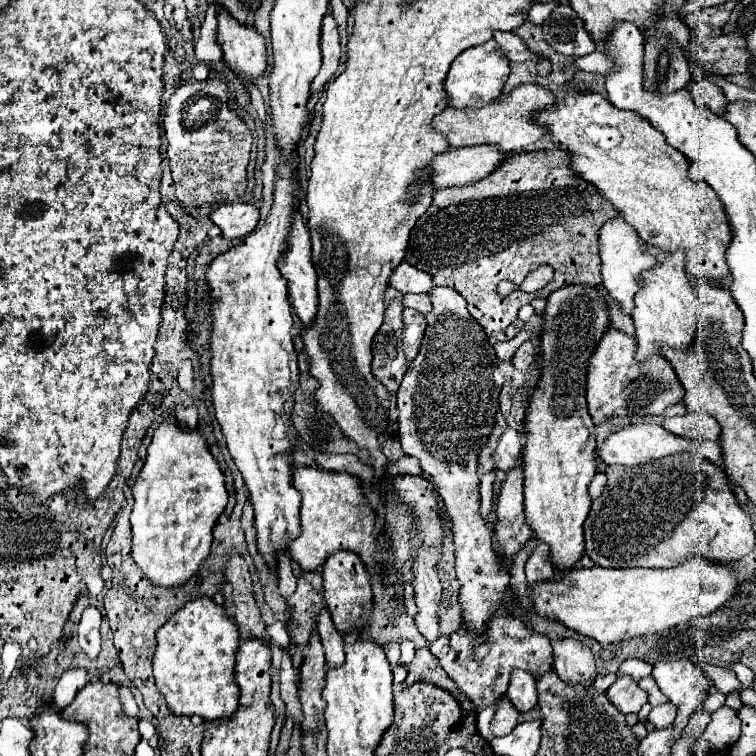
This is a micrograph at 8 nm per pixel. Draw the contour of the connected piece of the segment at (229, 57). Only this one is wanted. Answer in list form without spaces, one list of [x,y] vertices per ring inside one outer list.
[[[216,9],[218,15],[218,41],[224,51],[224,61],[238,79],[252,85],[268,71],[268,55],[264,37],[254,27],[244,27],[234,21],[226,9]]]

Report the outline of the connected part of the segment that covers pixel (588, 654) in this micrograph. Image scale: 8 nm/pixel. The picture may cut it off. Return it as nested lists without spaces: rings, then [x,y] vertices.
[[[552,639],[554,649],[554,671],[560,679],[568,683],[584,683],[596,679],[596,667],[592,651],[580,641],[568,639]]]

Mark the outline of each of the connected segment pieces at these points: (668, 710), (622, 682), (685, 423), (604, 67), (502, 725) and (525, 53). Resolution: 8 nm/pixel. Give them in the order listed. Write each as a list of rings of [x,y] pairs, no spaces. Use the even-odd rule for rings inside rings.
[[[668,701],[668,703],[652,707],[652,711],[648,715],[648,723],[652,723],[656,729],[660,729],[660,727],[668,727],[670,723],[674,723],[674,717],[676,717],[676,705],[672,705]]]
[[[620,675],[608,687],[608,697],[624,715],[638,713],[640,707],[648,701],[648,693],[644,693],[644,689],[640,689],[638,683],[628,675]]]
[[[686,411],[686,415],[682,417],[668,417],[662,421],[662,427],[690,441],[696,441],[696,439],[718,441],[720,437],[720,425],[704,411],[698,411],[698,413]]]
[[[594,51],[586,57],[576,59],[576,67],[584,69],[584,71],[594,71],[594,73],[604,75],[610,69],[610,61],[606,59],[606,55],[602,55],[602,51]]]
[[[502,699],[502,703],[496,709],[496,715],[492,719],[490,731],[496,737],[504,737],[518,725],[518,717],[520,717],[520,713],[514,709],[514,705],[508,699]]]
[[[496,31],[494,33],[494,41],[498,43],[498,47],[502,49],[502,53],[506,55],[506,59],[510,61],[526,61],[532,57],[532,51],[524,45],[524,41],[508,31]]]

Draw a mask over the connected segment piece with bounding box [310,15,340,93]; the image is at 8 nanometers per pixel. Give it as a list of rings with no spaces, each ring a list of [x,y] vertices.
[[[326,15],[322,21],[322,33],[320,33],[320,49],[322,49],[322,67],[316,79],[312,81],[310,93],[318,93],[324,89],[326,81],[332,79],[332,75],[338,69],[340,61],[340,37],[338,37],[338,25],[332,19],[332,15]]]

